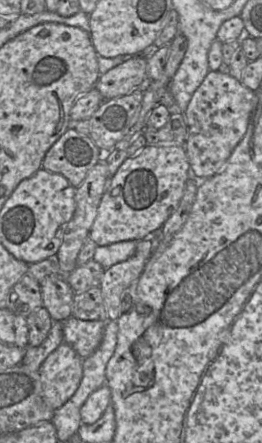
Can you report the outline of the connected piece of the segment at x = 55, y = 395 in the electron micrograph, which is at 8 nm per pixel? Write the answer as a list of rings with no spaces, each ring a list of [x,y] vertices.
[[[61,343],[38,369],[44,402],[53,410],[76,392],[83,375],[83,358],[67,343]]]

